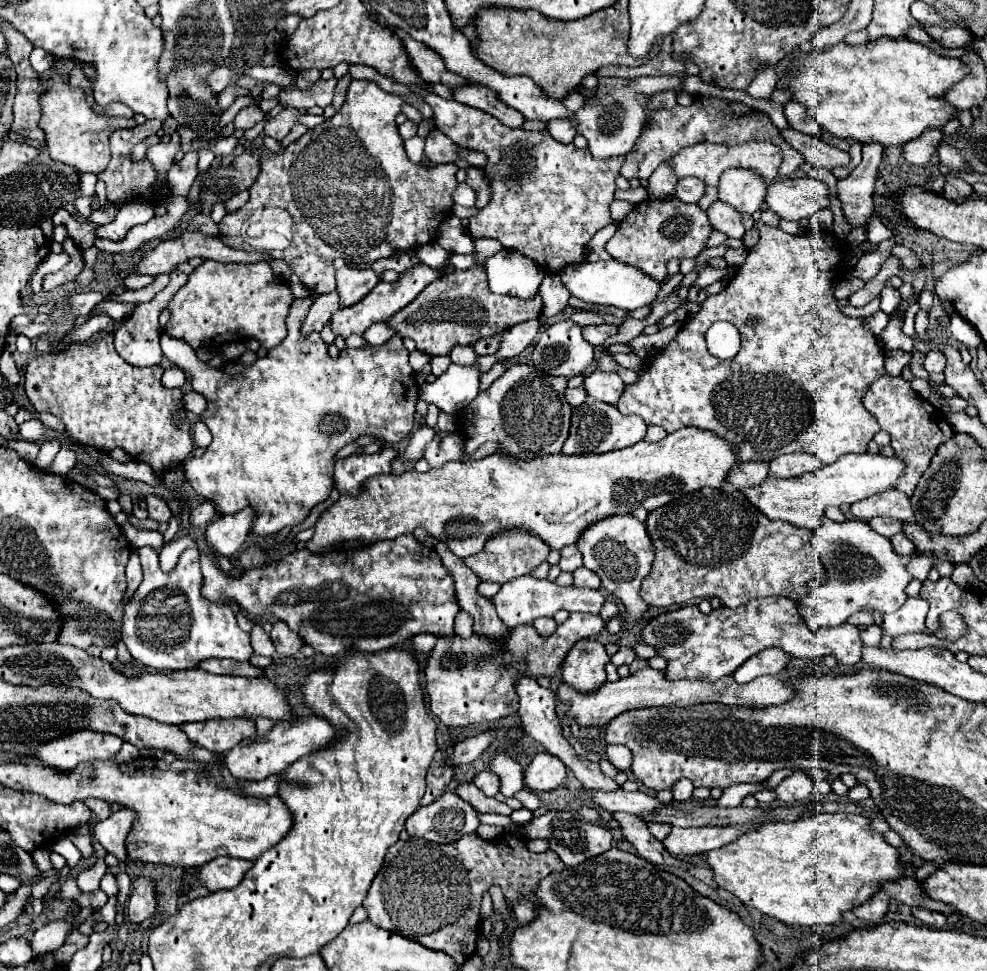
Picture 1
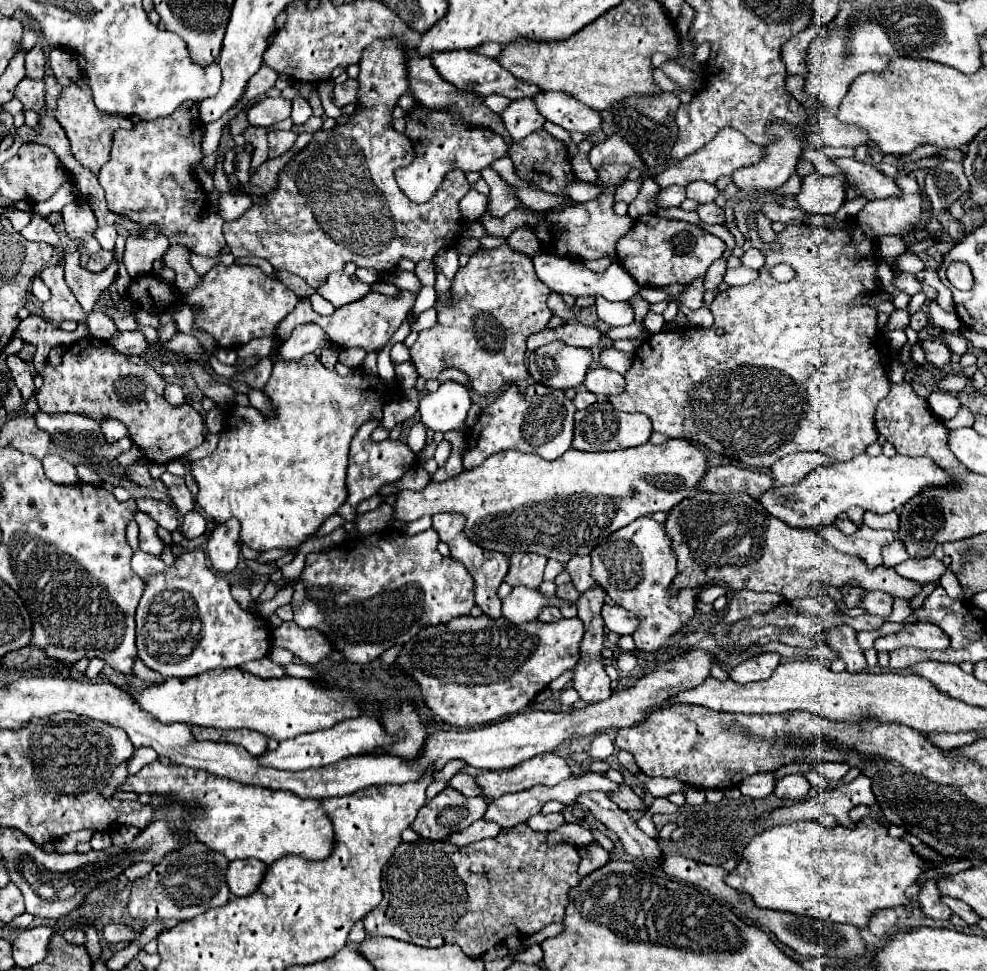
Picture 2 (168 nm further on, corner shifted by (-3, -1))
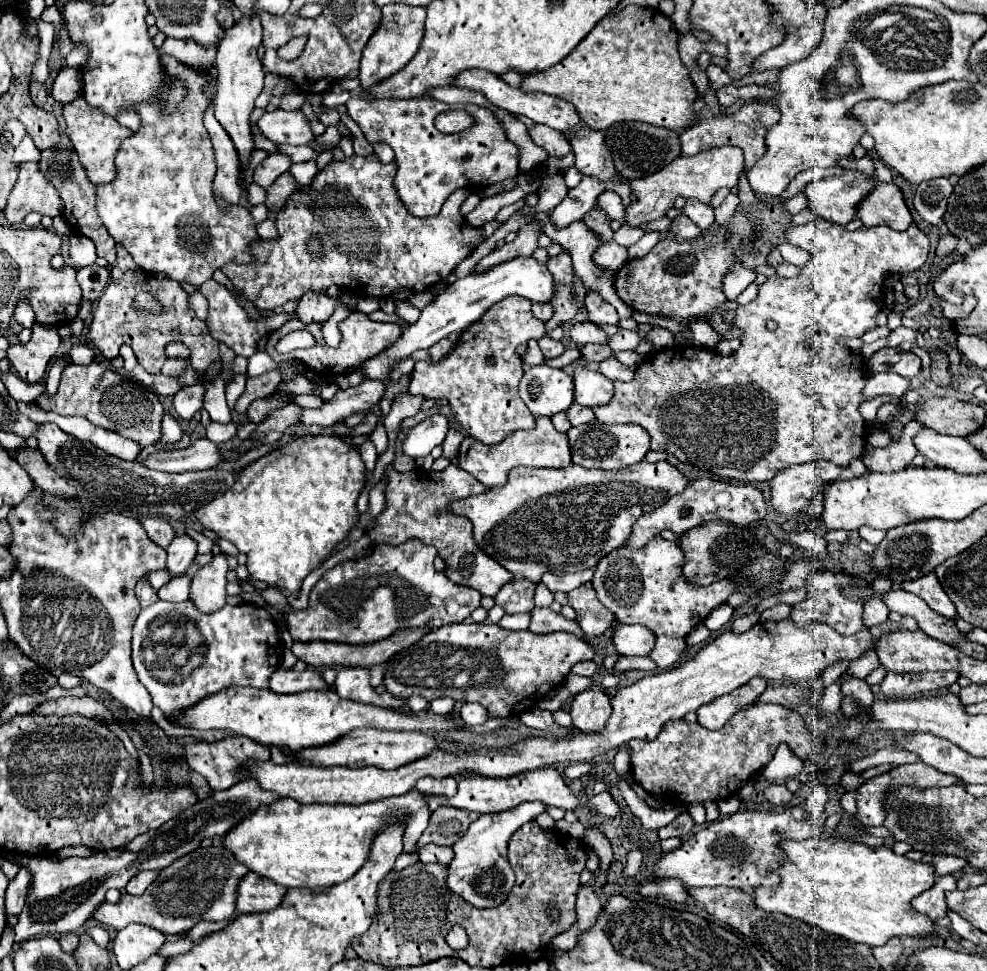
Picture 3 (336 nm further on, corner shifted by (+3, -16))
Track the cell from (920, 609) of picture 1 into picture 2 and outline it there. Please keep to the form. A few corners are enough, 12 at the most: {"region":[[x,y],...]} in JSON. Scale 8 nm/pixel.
{"region":[[935,623],[907,625],[875,641],[877,651],[903,647],[947,649],[949,637]]}

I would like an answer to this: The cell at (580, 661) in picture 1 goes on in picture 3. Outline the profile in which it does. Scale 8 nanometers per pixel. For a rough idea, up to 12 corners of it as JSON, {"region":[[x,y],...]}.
{"region":[[605,690],[571,698],[573,726],[597,732],[611,716]]}

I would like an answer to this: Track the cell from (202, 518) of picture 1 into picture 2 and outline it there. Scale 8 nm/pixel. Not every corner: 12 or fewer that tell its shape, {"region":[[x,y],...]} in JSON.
{"region":[[193,511],[183,517],[181,533],[195,539],[207,531],[207,521]]}

